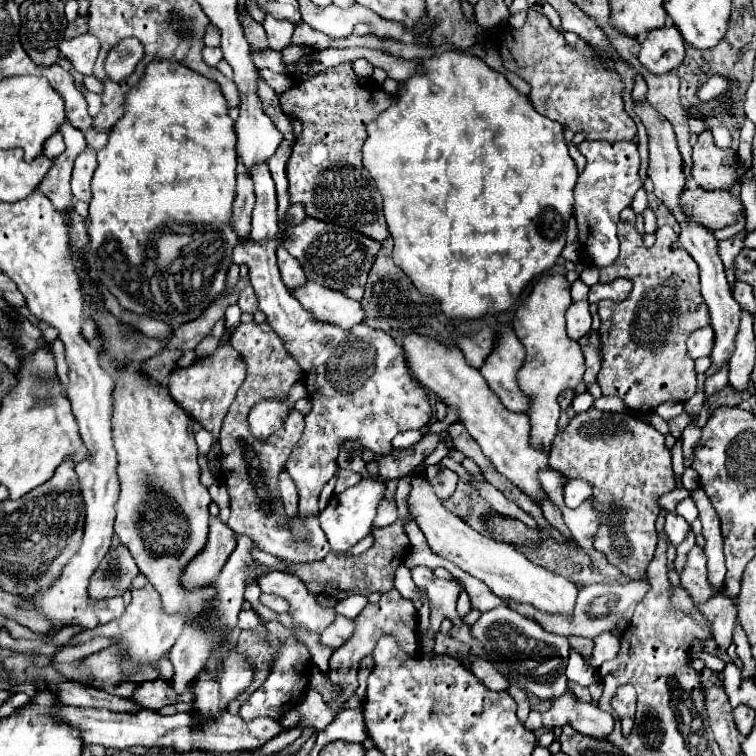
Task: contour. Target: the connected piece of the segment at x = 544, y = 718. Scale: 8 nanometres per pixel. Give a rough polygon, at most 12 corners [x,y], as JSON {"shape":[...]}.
{"shape":[[574,693],[552,699],[546,713],[531,711],[530,731],[570,725],[606,739],[614,729],[610,713],[580,701]]}

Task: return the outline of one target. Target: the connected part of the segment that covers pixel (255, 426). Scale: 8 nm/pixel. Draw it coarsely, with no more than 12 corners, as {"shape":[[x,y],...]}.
{"shape":[[294,383],[284,401],[260,401],[250,411],[250,431],[266,439],[284,423],[290,407],[306,397]]}

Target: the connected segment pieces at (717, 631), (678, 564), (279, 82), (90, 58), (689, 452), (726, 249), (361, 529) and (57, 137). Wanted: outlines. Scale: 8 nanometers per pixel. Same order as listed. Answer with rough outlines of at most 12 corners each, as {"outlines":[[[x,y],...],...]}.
{"outlines":[[[718,591],[696,603],[712,627],[712,639],[724,653],[732,643],[736,607]],[[694,533],[676,547],[675,569],[683,570],[687,554],[695,546]],[[268,69],[260,71],[264,79],[278,95],[294,85],[292,79],[276,75]],[[90,33],[62,41],[60,51],[92,75],[100,41]],[[690,423],[682,431],[684,467],[690,467],[700,427]],[[742,235],[720,241],[718,245],[726,279],[736,283],[734,259],[742,249]],[[384,479],[334,495],[320,527],[334,553],[372,529]],[[56,133],[44,143],[48,159],[64,151],[62,133]]]}

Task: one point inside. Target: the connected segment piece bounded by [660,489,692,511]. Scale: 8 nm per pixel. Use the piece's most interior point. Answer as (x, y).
(669, 501)

